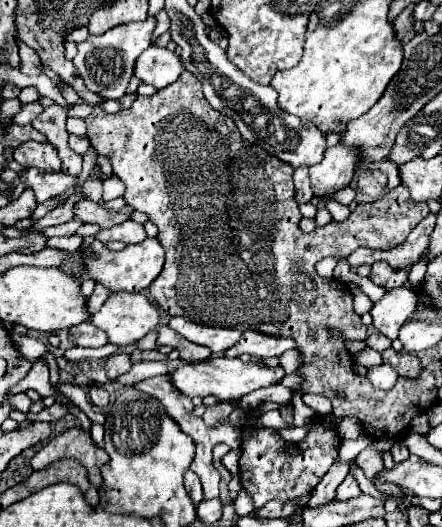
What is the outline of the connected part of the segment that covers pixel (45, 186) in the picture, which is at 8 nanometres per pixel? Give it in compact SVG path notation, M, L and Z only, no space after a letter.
M26 168L22 174L20 174L20 182L34 192L36 196L36 202L42 204L54 196L60 196L64 194L70 186L76 184L76 178L64 174L64 172L56 172L56 174L46 174L46 172L40 172L38 168Z

